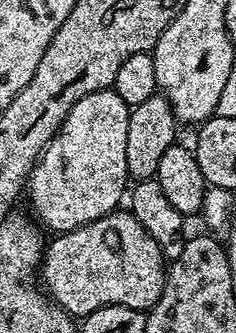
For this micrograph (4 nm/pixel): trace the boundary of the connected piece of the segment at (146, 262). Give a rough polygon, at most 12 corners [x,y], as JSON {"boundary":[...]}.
{"boundary":[[133,213],[59,233],[40,281],[71,317],[148,311],[168,262]]}

